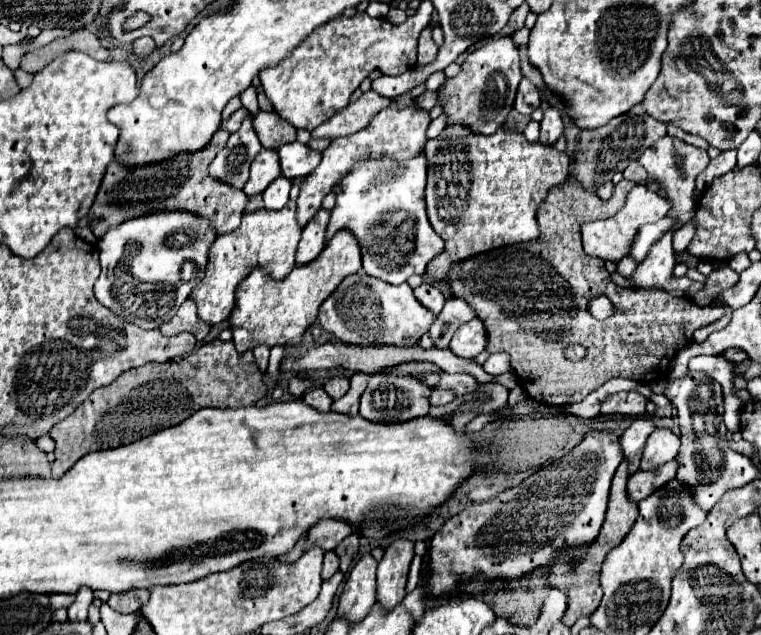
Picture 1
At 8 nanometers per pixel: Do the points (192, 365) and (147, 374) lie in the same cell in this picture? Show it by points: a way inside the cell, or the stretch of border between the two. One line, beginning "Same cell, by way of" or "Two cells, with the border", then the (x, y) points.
Same cell, by way of (169, 372)

